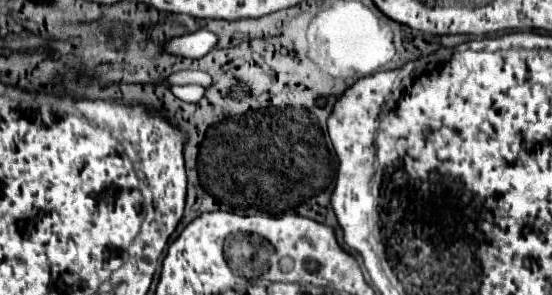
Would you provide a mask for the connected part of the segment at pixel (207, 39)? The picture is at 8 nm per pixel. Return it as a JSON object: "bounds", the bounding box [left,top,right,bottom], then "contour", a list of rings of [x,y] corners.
{"bounds":[163,30,217,58],"contour":[[[197,30],[193,34],[183,34],[163,42],[163,52],[183,56],[183,58],[203,58],[217,44],[217,36],[209,30]]]}

